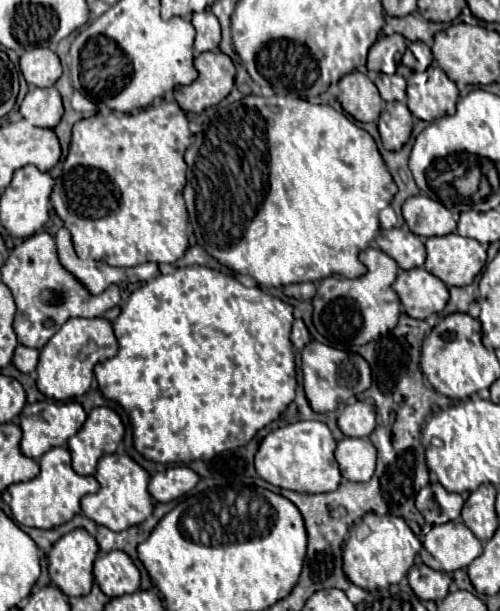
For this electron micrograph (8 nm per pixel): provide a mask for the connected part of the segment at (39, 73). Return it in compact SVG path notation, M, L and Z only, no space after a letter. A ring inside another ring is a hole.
M46 47L26 51L20 57L20 69L26 83L34 87L52 87L62 75L58 55Z

